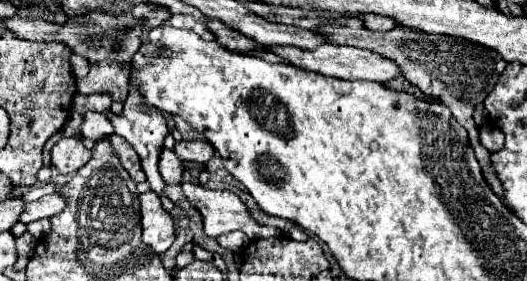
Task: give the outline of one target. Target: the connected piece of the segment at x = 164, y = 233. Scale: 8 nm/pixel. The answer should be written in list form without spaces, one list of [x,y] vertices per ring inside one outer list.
[[[154,191],[140,195],[142,203],[142,241],[154,249],[154,253],[164,253],[174,243],[174,217],[160,205]]]

